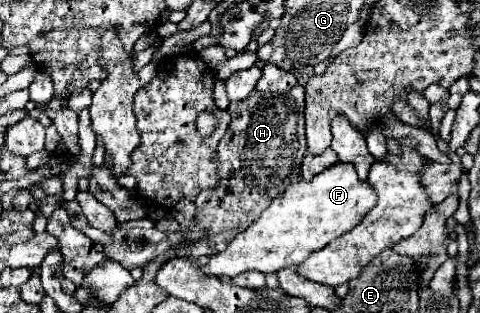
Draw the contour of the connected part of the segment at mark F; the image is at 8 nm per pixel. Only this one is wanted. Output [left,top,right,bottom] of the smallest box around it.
[202,162,374,278]

